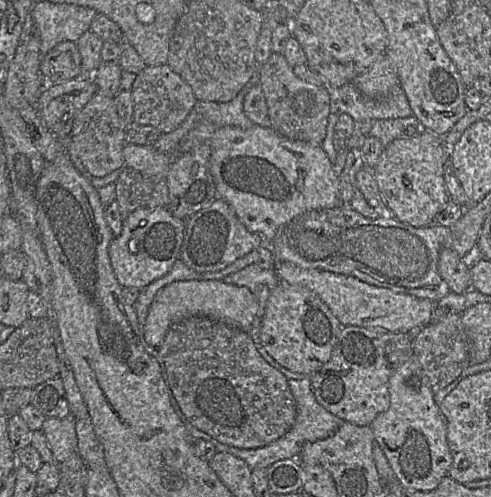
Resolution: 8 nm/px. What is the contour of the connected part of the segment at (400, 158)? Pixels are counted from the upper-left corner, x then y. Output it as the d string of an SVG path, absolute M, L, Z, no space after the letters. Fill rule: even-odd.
M429 131L395 139L385 146L371 171L386 204L386 214L413 227L435 223L436 215L450 200L444 181L446 158L443 137ZM404 179L409 180L409 185L404 184Z

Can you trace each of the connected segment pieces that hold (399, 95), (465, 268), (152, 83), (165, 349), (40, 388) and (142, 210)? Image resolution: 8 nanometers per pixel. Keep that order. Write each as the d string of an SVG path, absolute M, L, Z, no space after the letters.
M346 83L340 87L327 87L330 94L330 112L328 116L328 123L326 129L326 135L321 143L322 149L325 151L332 165L336 161L337 151L333 145L333 136L335 132L335 125L341 114L346 113L350 115L355 122L365 120L377 120L377 119L393 119L404 118L413 115L413 111L410 107L409 101L405 95L404 90L400 85L395 86L389 95L384 99L372 100L364 96L359 90L357 90L352 83Z
M451 247L440 250L438 272L448 284L450 291L462 294L471 289L470 266L475 259L475 255L472 256L472 254L461 257Z
M167 64L145 65L136 74L130 91L133 99L132 123L153 126L161 133L176 129L186 119L197 101L191 86Z
M191 316L172 325L157 350L181 412L196 429L216 441L236 448L260 448L293 426L296 402L288 379L263 359L249 331Z
M59 376L34 387L29 404L35 407L45 418L63 419L71 416L65 398L63 382Z
M140 207L131 212L122 224L121 233L109 246L112 269L122 287L142 289L166 274L180 258L185 236L185 221L174 217L167 207Z

